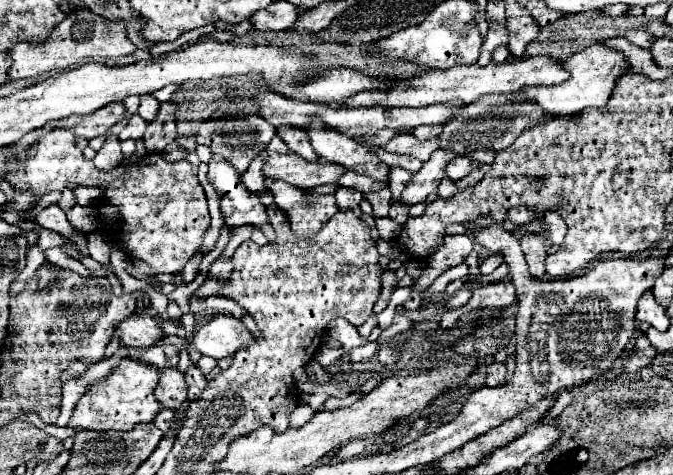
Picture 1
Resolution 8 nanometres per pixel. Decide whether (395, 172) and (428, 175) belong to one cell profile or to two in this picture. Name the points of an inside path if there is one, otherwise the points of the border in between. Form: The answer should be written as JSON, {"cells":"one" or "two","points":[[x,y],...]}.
{"cells":"two","points":[[397,201],[400,198],[402,191],[404,191],[404,189],[406,188],[406,183],[408,183],[410,177],[412,177],[413,174]]}

